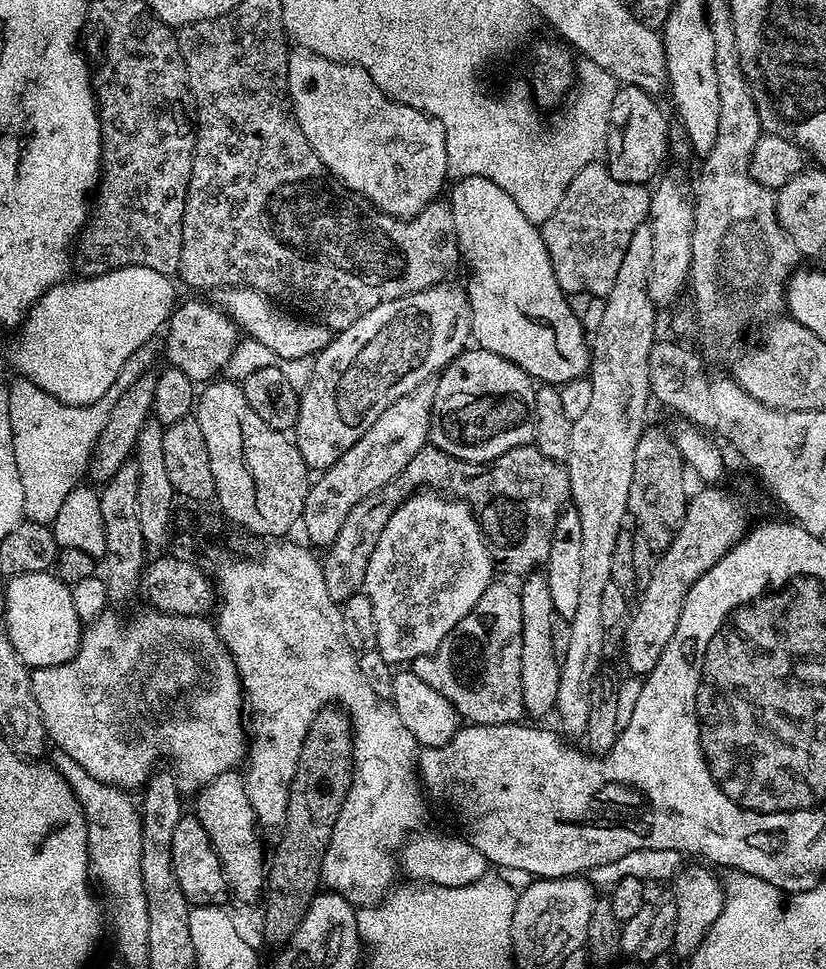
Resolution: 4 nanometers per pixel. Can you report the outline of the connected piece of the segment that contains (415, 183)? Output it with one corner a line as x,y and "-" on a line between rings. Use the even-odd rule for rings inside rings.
296,50
288,57
288,94
292,114
314,154
345,188
357,192
387,216
414,218
443,193
444,179
450,176
444,128
428,113
388,97
367,70

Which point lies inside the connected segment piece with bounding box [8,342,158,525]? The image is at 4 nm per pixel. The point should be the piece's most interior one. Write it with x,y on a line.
53,442

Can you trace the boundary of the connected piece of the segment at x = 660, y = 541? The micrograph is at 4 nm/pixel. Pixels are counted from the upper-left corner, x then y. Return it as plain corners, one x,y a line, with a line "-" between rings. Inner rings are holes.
645,427
638,438
638,450
634,450
634,478
630,478
630,498
628,499
628,516
636,519
638,532
645,536
656,554
665,552
678,530
682,526
682,518
686,518
690,491
684,485
686,465
680,457
675,439
668,436
660,428

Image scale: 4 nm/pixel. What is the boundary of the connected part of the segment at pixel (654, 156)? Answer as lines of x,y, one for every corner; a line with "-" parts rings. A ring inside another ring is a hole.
617,87
608,123
606,167
611,176
623,184
642,184
657,179
664,155
670,152
670,123
657,101
641,88
-
658,171
658,172
656,172
-
650,180
650,181
648,181

